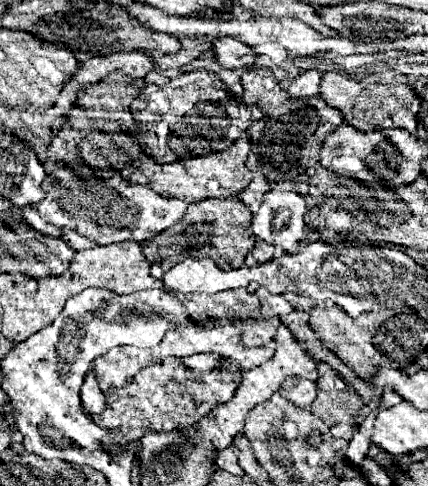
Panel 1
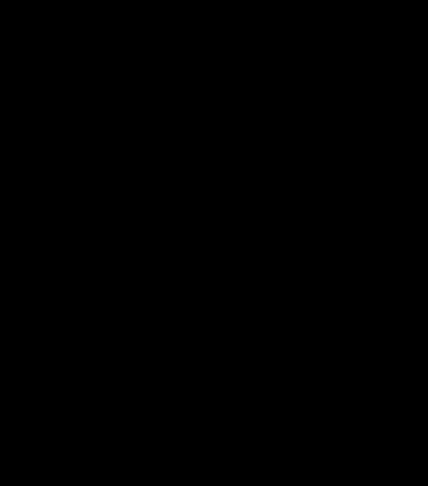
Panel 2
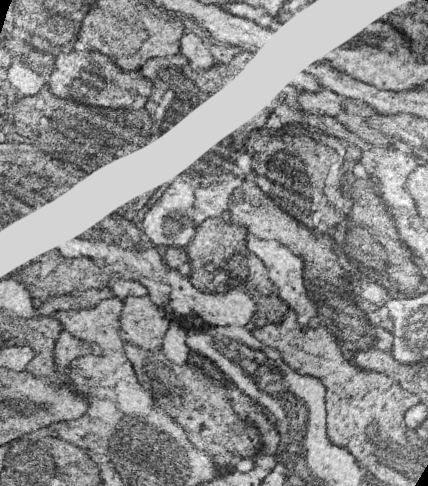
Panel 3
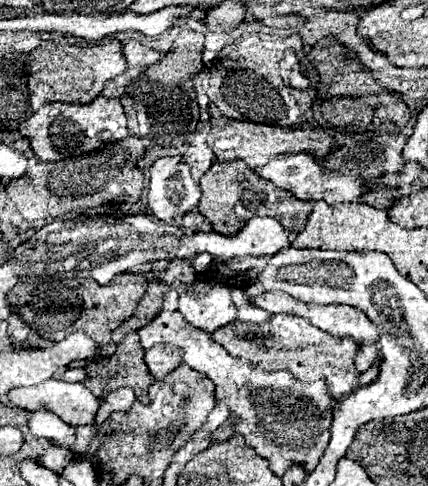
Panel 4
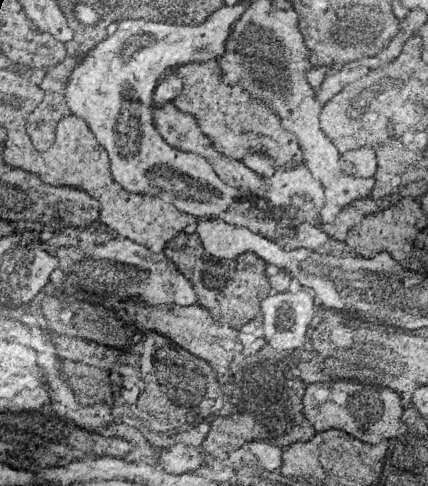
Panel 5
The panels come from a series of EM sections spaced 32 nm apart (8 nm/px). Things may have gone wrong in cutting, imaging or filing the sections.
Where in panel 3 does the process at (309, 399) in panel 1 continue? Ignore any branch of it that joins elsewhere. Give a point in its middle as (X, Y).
(68, 347)

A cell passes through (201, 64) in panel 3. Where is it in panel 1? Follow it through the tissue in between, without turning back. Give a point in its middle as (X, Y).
(306, 85)

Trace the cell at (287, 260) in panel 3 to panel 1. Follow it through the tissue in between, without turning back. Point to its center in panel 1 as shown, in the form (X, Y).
(107, 211)

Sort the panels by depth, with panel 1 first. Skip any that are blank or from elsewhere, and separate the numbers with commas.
1, 5, 4, 3

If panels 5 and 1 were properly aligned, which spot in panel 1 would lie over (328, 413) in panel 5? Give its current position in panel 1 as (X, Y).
(350, 146)

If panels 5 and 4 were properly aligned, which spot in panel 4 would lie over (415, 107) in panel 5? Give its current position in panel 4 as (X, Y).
(130, 429)

